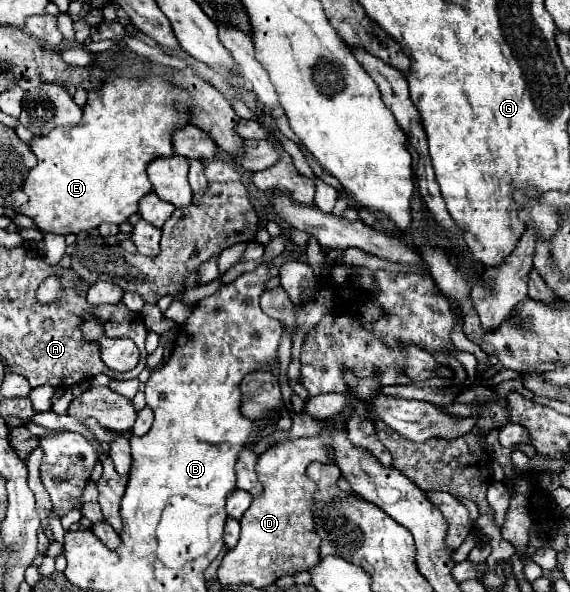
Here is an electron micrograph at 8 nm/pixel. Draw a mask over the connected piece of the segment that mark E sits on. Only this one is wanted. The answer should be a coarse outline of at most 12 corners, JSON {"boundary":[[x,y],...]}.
{"boundary":[[132,77],[88,91],[74,127],[34,137],[18,213],[40,231],[124,223],[176,155],[188,91]]}

